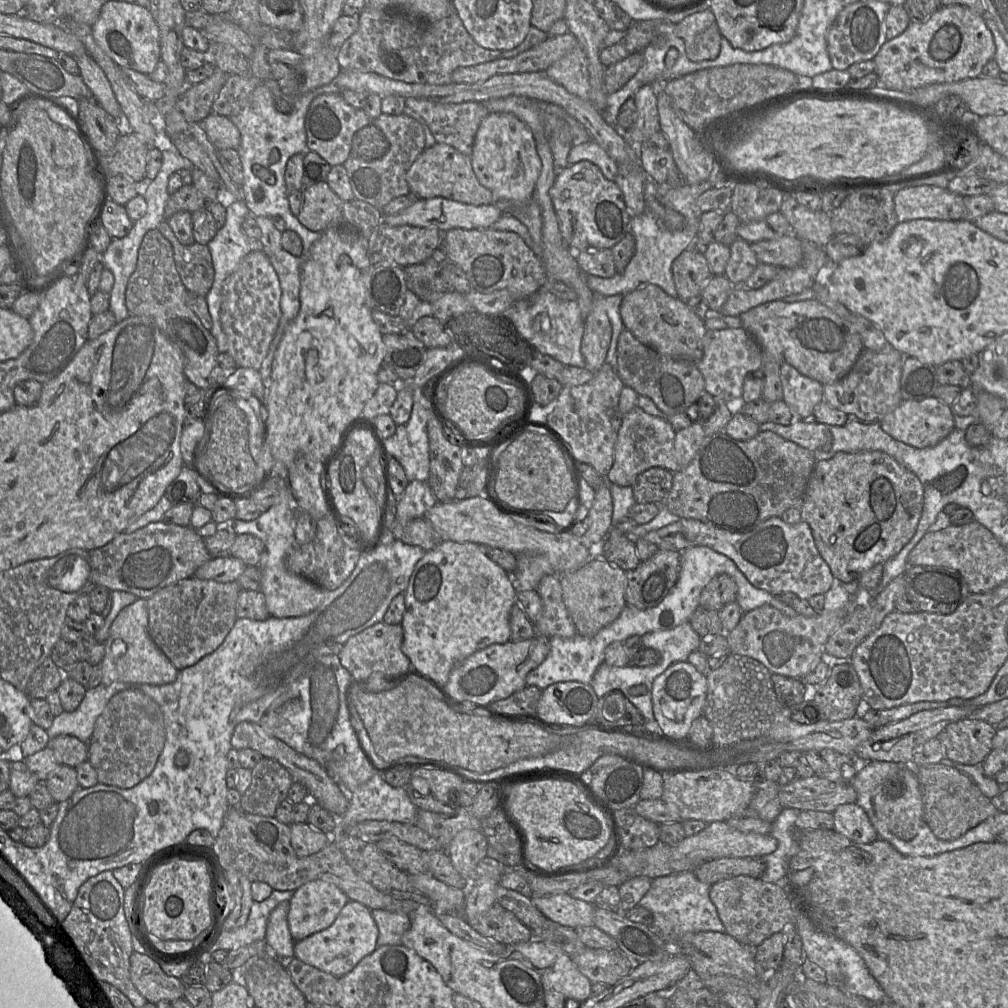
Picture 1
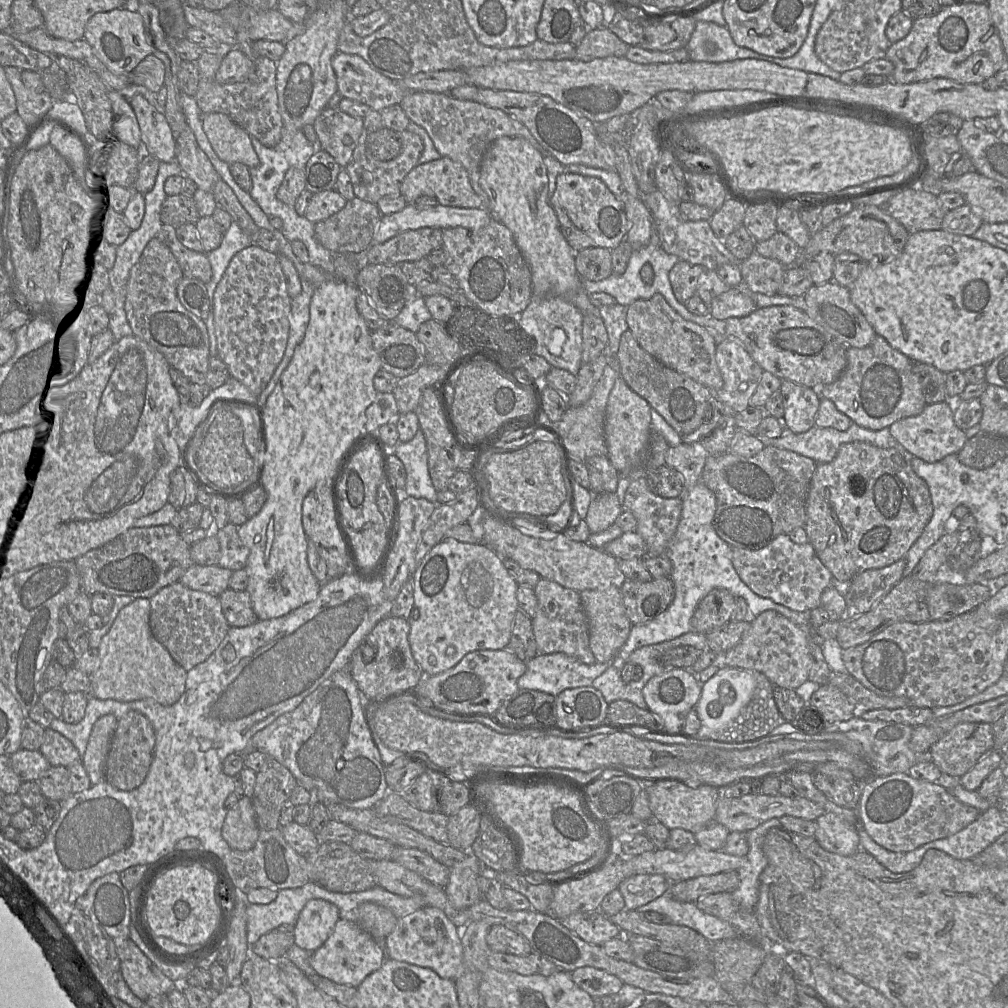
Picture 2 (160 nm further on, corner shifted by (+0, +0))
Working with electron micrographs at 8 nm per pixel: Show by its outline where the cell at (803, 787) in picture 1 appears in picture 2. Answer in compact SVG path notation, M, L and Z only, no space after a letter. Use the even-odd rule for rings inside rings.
M749 793L741 797L732 797L723 795L720 797L714 819L724 825L730 832L747 833L762 823L782 816L793 816L806 820L815 821L819 816L825 813L824 808L802 796L786 797L781 794L765 795L763 793Z

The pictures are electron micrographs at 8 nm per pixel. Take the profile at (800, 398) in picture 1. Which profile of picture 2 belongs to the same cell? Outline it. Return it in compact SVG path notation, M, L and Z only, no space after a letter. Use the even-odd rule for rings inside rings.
M782 380L780 392L784 404L782 422L786 431L799 434L815 426L822 399L819 389Z

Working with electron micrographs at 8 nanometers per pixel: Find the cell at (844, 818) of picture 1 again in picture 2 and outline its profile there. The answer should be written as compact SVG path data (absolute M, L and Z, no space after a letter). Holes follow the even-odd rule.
M825 812L816 820L814 838L825 850L842 856L861 850L856 826L850 825L840 816Z

